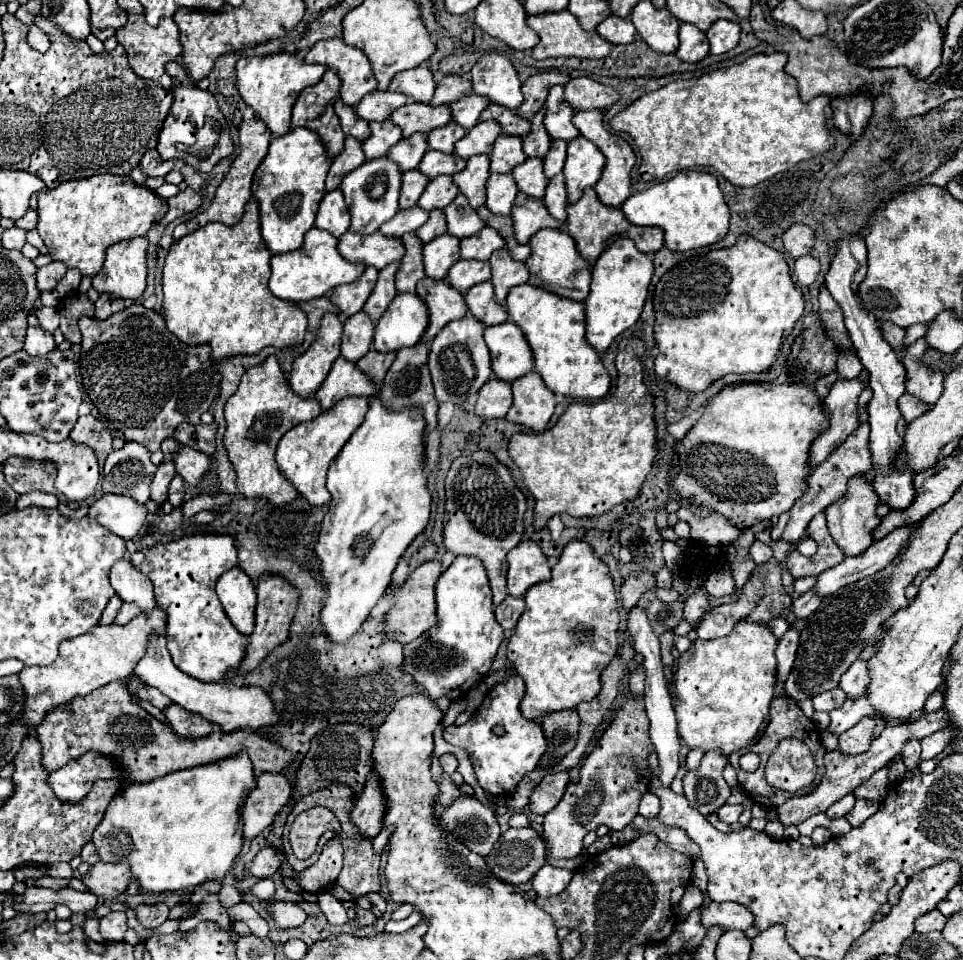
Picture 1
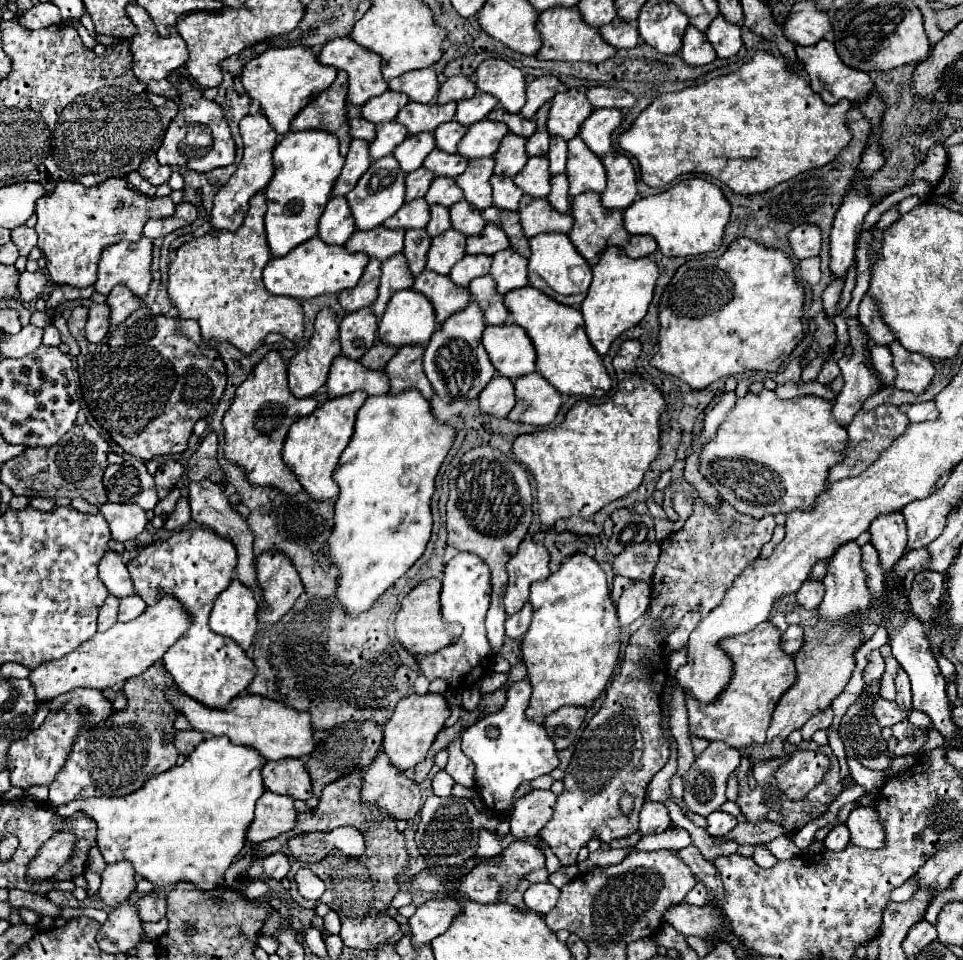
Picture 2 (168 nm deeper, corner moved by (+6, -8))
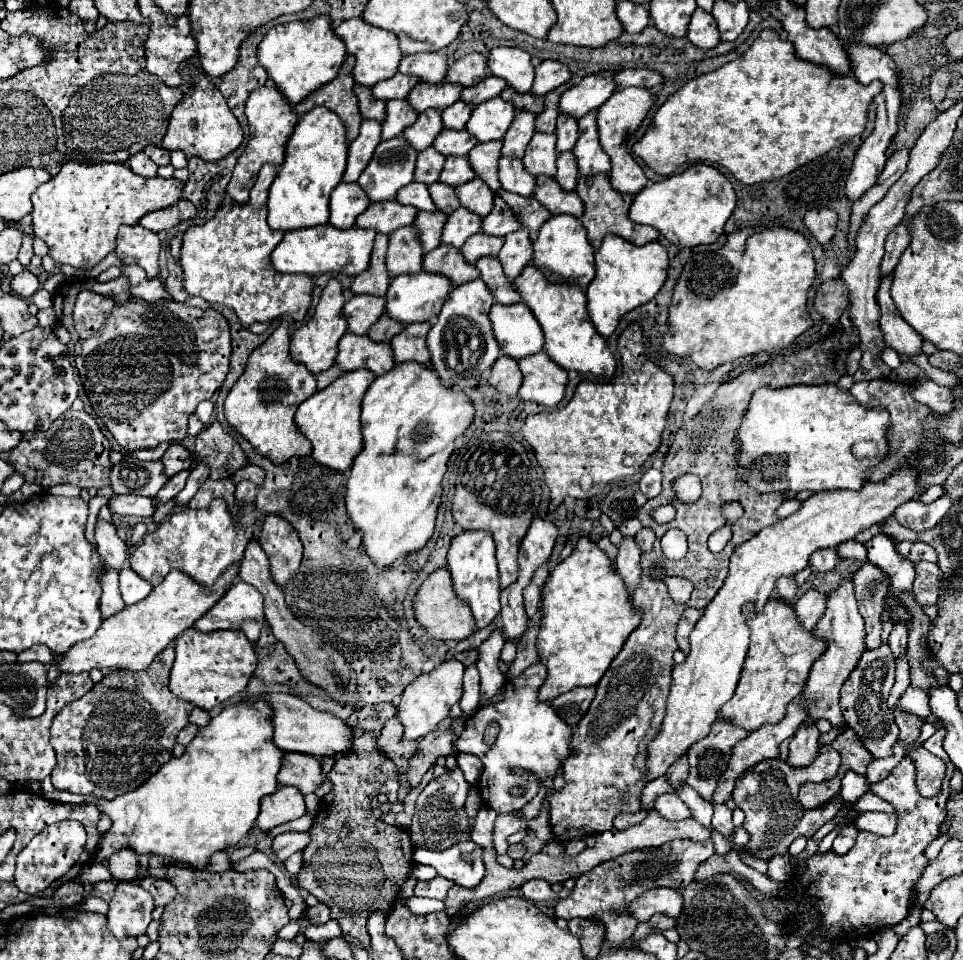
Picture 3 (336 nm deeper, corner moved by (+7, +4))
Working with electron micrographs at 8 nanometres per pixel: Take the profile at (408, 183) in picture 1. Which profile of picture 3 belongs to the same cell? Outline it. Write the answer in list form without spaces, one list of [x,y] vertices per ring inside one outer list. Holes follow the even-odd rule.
[[[427,148],[425,152],[417,154],[417,164],[415,164],[415,180],[423,184],[433,184],[439,180],[439,174],[443,170],[445,156],[435,152],[435,148]]]

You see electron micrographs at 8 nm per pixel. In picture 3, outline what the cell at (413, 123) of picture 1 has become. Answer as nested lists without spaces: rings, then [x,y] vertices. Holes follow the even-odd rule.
[[[419,82],[407,96],[409,104],[417,110],[417,112],[425,112],[427,108],[437,108],[437,110],[445,110],[447,106],[455,104],[459,100],[461,94],[461,86],[459,84],[425,84]]]

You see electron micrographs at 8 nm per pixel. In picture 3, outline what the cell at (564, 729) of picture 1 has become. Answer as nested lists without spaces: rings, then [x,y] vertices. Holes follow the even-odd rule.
[[[595,686],[575,688],[571,692],[557,696],[555,700],[551,700],[551,706],[555,708],[555,712],[561,720],[565,720],[569,726],[575,726],[585,716],[593,698],[595,698]]]

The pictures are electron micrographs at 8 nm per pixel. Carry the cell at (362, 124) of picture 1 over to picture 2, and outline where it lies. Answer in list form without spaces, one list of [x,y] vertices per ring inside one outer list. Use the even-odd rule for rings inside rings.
[[[348,102],[346,108],[348,108],[348,120],[350,120],[350,134],[352,134],[352,138],[362,138],[362,140],[370,140],[372,142],[374,136],[376,136],[376,124],[364,120],[358,106]]]

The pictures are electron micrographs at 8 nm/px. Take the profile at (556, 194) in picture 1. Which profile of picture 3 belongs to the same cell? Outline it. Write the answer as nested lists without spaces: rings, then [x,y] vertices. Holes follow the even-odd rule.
[[[563,152],[557,158],[557,174],[555,180],[561,188],[565,188],[567,192],[571,192],[577,184],[577,162],[573,160],[573,152]]]

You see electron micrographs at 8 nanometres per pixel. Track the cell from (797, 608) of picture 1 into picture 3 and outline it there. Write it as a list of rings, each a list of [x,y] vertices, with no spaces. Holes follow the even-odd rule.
[[[825,548],[825,550],[817,550],[811,558],[809,558],[809,568],[813,574],[825,574],[829,570],[833,570],[837,564],[837,550],[835,548]]]

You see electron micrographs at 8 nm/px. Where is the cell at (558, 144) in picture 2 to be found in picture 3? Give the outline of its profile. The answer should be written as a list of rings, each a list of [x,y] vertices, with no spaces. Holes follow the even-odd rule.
[[[559,114],[555,134],[557,134],[557,152],[561,154],[571,150],[573,144],[577,142],[577,122],[571,116]]]

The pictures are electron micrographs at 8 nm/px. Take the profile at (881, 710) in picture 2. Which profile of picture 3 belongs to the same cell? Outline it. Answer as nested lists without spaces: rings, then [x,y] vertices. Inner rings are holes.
[[[909,686],[901,698],[899,698],[899,708],[907,714],[915,714],[915,716],[929,716],[929,702],[925,700],[925,692],[921,692],[921,688]]]

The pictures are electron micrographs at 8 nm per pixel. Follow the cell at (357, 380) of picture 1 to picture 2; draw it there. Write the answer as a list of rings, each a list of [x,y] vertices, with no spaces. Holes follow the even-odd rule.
[[[338,356],[332,362],[326,388],[330,398],[352,394],[356,390],[364,390],[366,394],[376,396],[376,394],[386,394],[390,390],[390,382],[386,380],[384,370],[370,370],[362,366],[360,360]]]

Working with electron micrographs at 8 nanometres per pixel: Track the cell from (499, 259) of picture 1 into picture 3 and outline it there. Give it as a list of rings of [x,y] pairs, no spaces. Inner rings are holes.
[[[519,228],[517,232],[505,236],[505,244],[497,258],[503,266],[505,276],[509,280],[515,280],[521,274],[521,270],[531,262],[531,256],[533,256],[533,248],[529,240],[529,232],[525,232],[525,228]]]

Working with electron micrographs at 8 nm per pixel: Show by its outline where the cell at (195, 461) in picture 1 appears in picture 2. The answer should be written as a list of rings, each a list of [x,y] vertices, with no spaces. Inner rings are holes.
[[[202,480],[202,482],[190,482],[190,508],[192,508],[192,520],[198,522],[198,524],[204,524],[204,526],[210,526],[214,532],[226,536],[232,540],[232,544],[236,546],[238,550],[238,566],[236,566],[236,576],[238,580],[256,590],[258,588],[258,580],[256,580],[256,554],[252,550],[252,532],[246,524],[246,520],[234,510],[234,506],[228,502],[228,498],[224,496],[224,490],[220,486],[216,486],[214,482],[210,480]]]

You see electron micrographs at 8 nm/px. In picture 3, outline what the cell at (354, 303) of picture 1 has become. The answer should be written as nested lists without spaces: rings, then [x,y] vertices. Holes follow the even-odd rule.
[[[377,234],[375,246],[371,252],[371,264],[361,276],[355,276],[351,282],[353,294],[371,294],[371,296],[385,296],[389,286],[389,276],[385,268],[385,252],[387,252],[387,236]]]

